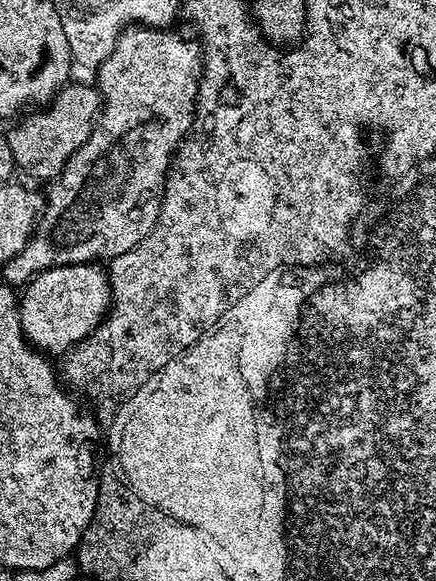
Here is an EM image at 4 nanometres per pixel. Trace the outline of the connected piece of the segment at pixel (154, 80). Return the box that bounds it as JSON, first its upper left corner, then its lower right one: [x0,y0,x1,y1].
[3,26,204,286]

